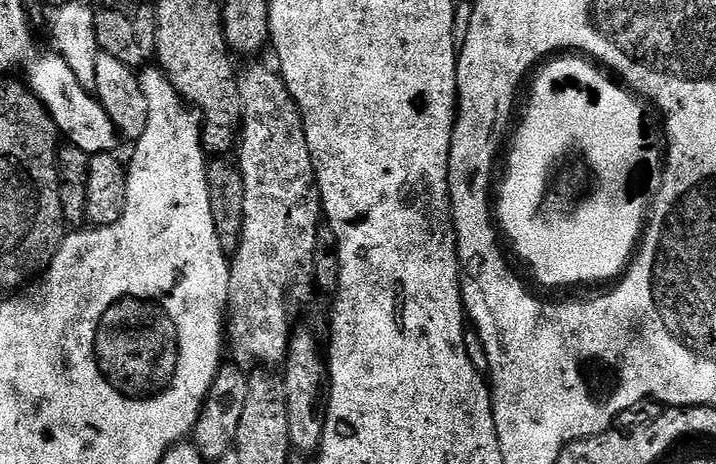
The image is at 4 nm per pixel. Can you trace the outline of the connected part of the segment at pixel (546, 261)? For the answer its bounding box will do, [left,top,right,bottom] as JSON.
[494,54,662,288]

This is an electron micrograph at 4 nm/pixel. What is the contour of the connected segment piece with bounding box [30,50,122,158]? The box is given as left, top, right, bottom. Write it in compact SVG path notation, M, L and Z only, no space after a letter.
M51 50L45 56L36 56L32 60L31 85L41 103L48 107L48 112L56 119L56 126L65 137L70 139L71 147L81 148L90 158L103 152L115 153L122 144L122 137L117 132L110 114L101 106L99 99L91 91L87 92L85 81L74 74L59 51Z

